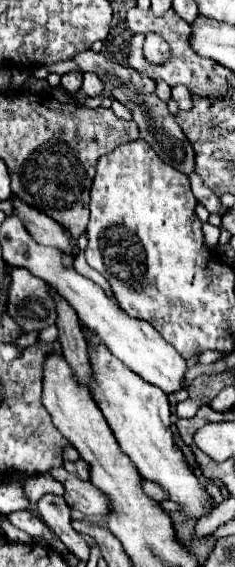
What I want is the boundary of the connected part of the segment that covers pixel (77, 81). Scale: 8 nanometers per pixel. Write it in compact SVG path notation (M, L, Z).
M68 72L62 76L60 84L68 90L68 92L76 92L82 88L82 72Z

